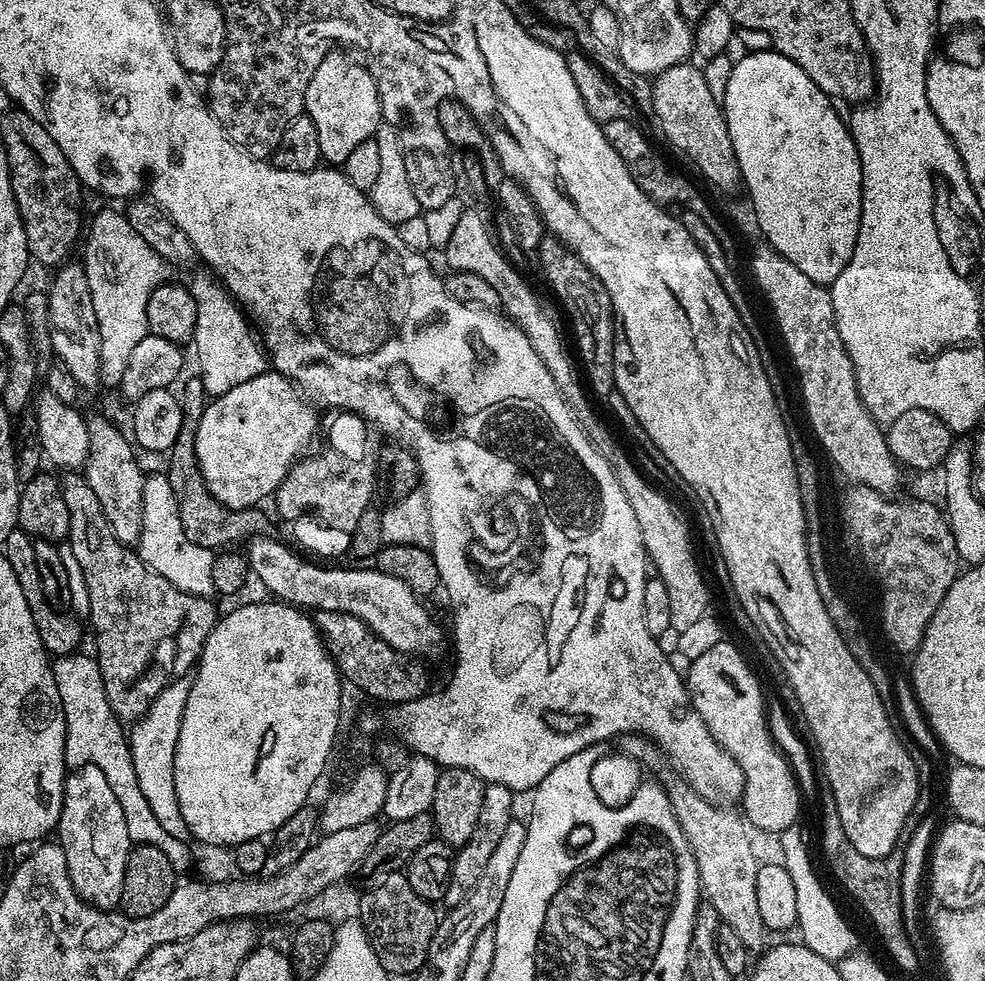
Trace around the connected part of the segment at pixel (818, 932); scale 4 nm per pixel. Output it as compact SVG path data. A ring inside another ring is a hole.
M793 826L779 833L780 852L782 863L786 870L790 870L790 879L794 881L794 891L798 897L798 925L799 939L814 954L833 962L839 962L843 956L849 956L851 952L857 951L856 932L848 925L846 917L840 913L838 905L832 901L830 893L824 889L822 881L816 877L816 872L812 869L812 860L808 857L808 844L804 841L804 836L799 832L799 827Z

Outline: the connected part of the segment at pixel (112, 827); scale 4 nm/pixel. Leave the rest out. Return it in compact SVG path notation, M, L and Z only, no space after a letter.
M82 765L80 768L71 769L65 775L58 843L66 854L70 882L80 899L95 908L115 909L122 894L128 853L134 845L126 832L122 807L106 782L106 775L98 766Z

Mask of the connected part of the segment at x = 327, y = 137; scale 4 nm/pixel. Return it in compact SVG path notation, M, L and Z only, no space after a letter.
M332 51L324 55L318 70L314 70L314 78L310 78L310 86L306 86L304 112L314 122L314 130L318 130L321 157L329 165L343 166L361 142L375 137L382 123L380 88L359 59L351 60L340 53L343 51Z

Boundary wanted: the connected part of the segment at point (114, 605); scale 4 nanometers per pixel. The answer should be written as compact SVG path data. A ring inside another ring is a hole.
M72 470L65 476L68 477L63 477L60 480L60 489L62 496L66 498L66 510L70 513L70 530L66 544L67 547L72 547L72 556L76 559L77 566L80 567L80 576L84 579L84 592L88 595L88 612L92 615L92 628L96 631L94 657L101 668L102 682L105 684L106 698L109 699L111 710L121 722L135 722L146 714L146 710L152 705L154 698L158 698L158 694L165 686L171 684L173 680L187 677L193 671L194 665L199 661L200 651L204 649L206 638L214 630L218 611L216 612L215 606L211 604L213 601L209 597L180 592L173 584L166 582L166 578L162 578L162 574L150 570L150 566L146 566L144 557L140 555L139 551L133 550L127 544L118 542L114 530L110 530L110 522L106 522L106 514L102 514L102 505L98 503L98 497L94 495L94 490L90 490L90 486L85 482L83 475L79 471Z

